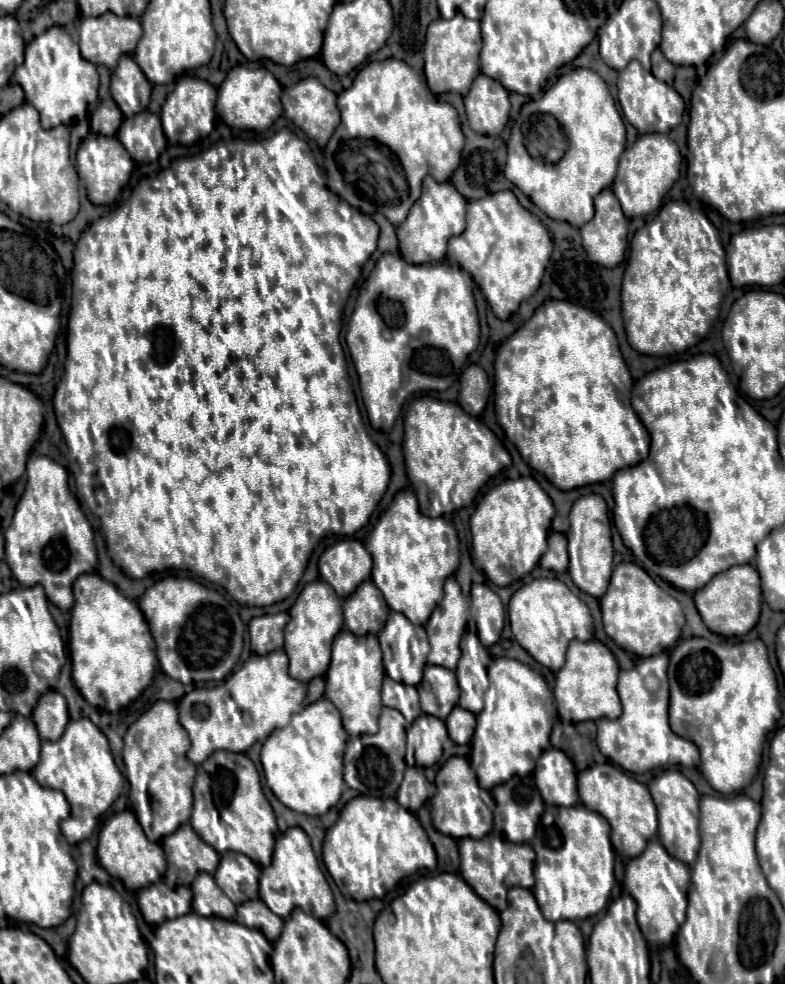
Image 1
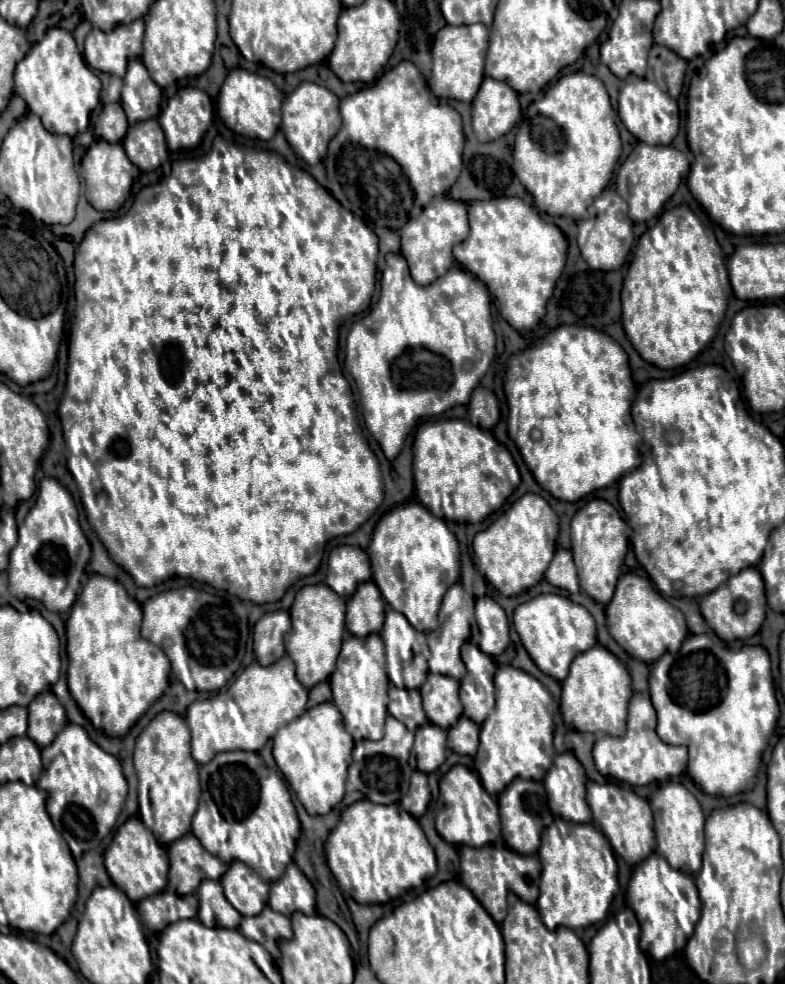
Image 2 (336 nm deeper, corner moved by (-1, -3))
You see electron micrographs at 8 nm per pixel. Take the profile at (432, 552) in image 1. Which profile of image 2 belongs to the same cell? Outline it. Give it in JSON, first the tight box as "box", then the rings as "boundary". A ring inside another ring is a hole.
{"box":[368,501,460,631],"boundary":[[[408,501],[378,521],[368,555],[374,583],[390,607],[402,613],[418,631],[438,627],[436,617],[442,597],[460,577],[458,541],[446,521],[432,515],[420,503]]]}

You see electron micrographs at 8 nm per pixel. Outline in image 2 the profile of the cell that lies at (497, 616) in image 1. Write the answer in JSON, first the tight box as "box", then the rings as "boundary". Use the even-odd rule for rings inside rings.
{"box":[476,597,510,657],"boundary":[[[480,597],[476,599],[476,621],[480,627],[478,647],[490,657],[504,653],[510,641],[510,625],[504,609],[494,599]]]}

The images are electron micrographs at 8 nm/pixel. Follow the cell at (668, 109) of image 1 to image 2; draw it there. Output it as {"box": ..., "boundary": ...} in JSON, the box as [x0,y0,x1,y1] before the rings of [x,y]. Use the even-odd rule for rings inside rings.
{"box":[618,75,680,145],"boundary":[[[630,75],[624,79],[624,85],[620,89],[620,99],[618,99],[618,115],[624,123],[624,127],[638,139],[650,145],[670,145],[672,139],[678,133],[680,117],[678,117],[678,103],[664,93],[656,83],[638,79]]]}

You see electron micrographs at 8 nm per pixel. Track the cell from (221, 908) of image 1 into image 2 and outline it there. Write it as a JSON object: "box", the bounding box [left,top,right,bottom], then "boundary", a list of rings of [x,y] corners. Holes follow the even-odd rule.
{"box":[196,879,242,929],"boundary":[[[204,879],[196,897],[200,901],[198,919],[208,921],[208,925],[212,925],[212,927],[226,927],[226,929],[238,929],[240,927],[242,915],[224,897],[220,881]]]}

